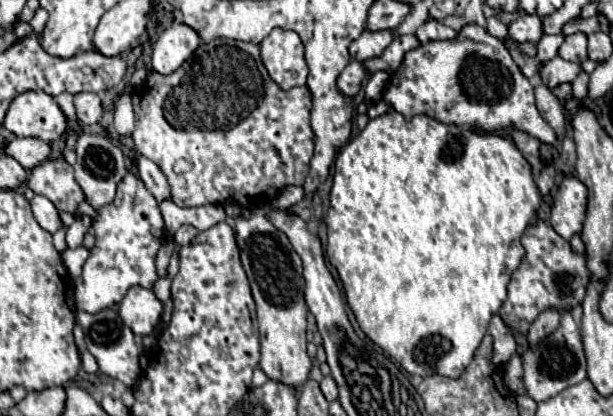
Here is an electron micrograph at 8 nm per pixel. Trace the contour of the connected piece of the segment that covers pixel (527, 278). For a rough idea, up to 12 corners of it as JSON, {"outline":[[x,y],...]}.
{"outline":[[542,221],[522,235],[500,317],[526,333],[588,285],[584,255]]}

